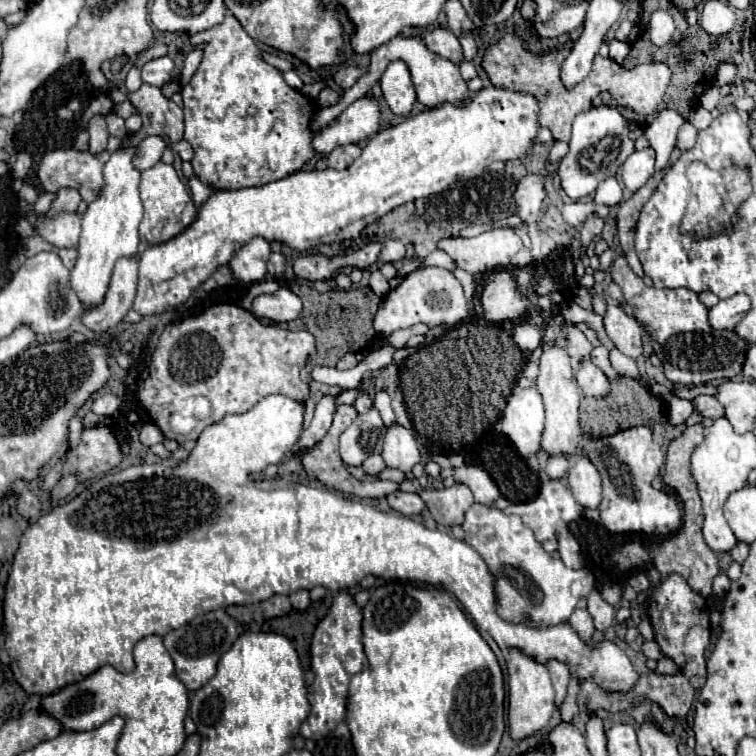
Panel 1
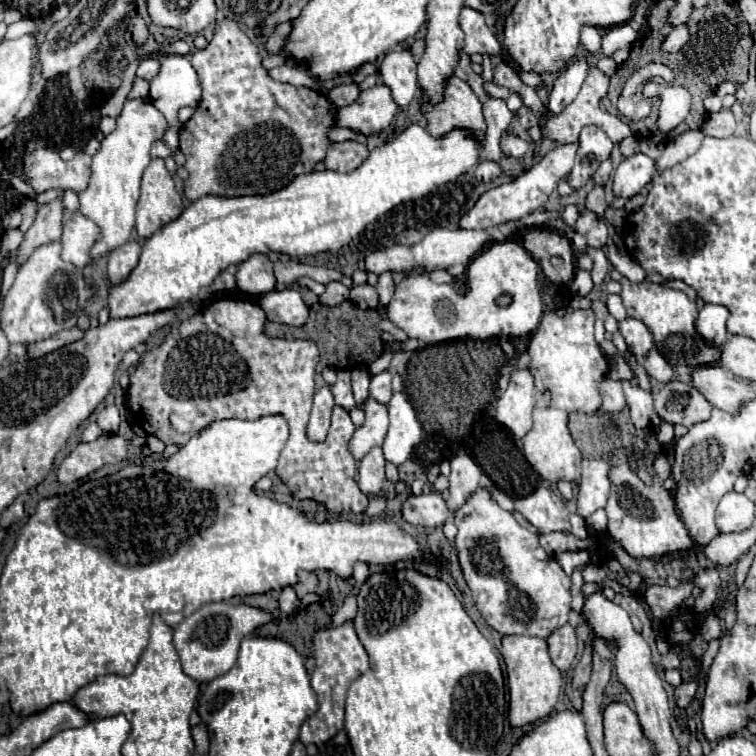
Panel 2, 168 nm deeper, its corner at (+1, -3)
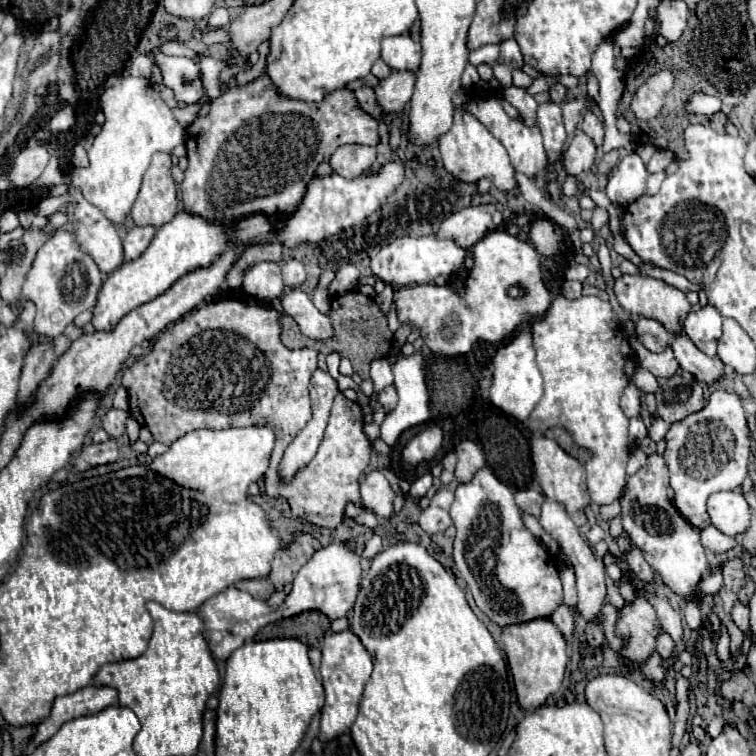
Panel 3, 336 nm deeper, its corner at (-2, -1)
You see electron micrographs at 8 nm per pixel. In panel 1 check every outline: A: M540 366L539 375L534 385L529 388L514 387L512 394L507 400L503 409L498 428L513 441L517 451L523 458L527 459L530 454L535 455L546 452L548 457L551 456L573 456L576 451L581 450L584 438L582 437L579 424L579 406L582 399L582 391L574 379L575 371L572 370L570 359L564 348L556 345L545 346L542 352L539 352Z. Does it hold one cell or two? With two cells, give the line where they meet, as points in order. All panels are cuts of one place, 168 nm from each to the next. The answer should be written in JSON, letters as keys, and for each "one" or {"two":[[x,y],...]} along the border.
{"A":{"two":[[535,384],[543,404],[544,416],[539,442],[540,449]]}}

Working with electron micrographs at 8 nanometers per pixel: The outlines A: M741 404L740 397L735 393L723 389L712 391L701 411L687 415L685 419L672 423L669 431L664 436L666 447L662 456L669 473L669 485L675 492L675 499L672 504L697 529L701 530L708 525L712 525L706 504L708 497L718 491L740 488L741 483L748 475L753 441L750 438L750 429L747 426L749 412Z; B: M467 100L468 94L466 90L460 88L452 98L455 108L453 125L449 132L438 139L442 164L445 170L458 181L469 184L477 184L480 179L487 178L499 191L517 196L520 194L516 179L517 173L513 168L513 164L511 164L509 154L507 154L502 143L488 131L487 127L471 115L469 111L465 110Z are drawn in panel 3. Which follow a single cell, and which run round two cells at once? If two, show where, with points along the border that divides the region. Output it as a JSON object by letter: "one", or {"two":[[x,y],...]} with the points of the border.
{"A":"one","B":"one"}

